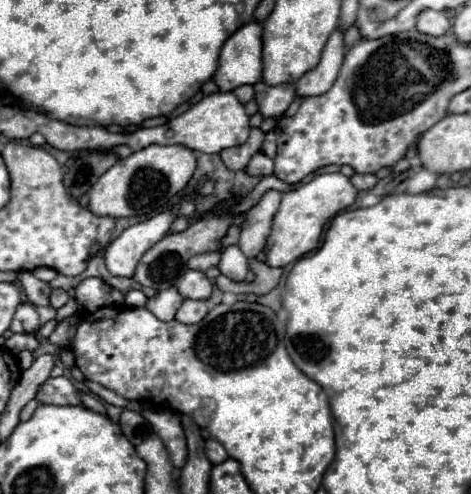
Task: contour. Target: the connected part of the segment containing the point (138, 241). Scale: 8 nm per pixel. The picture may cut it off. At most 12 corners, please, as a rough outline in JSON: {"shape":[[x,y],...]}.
{"shape":[[159,213],[105,249],[109,273],[133,277],[141,257],[175,219]]}

